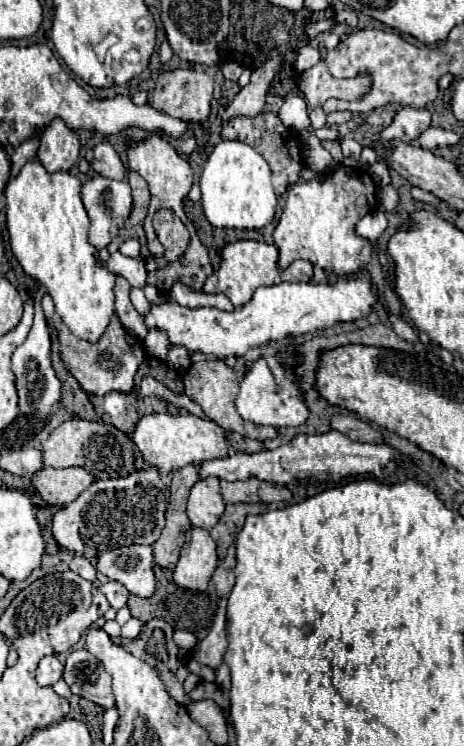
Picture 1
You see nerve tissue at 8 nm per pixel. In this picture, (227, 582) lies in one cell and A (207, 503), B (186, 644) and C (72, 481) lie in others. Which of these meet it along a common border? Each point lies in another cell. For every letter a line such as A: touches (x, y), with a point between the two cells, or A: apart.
A: apart
B: apart
C: apart

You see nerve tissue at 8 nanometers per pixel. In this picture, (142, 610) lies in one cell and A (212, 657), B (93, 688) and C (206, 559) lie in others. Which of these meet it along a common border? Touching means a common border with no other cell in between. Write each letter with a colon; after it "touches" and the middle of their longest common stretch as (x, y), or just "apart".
A: touches (211, 624)
B: apart
C: touches (190, 589)

